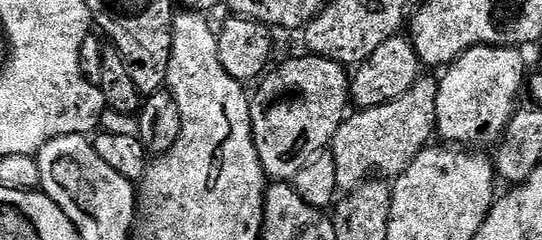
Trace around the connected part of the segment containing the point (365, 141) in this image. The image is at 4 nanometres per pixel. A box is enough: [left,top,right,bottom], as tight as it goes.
[330,75,439,194]

